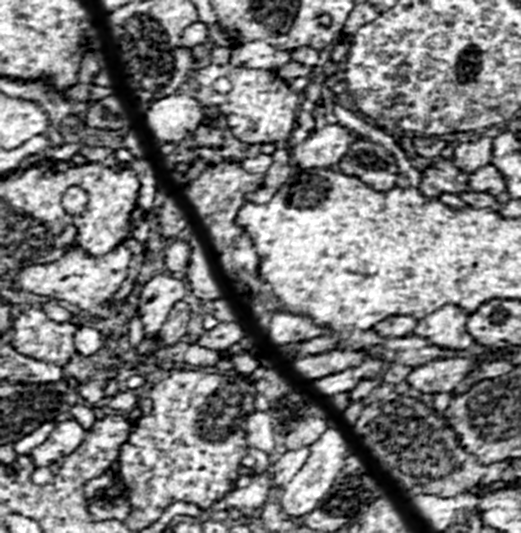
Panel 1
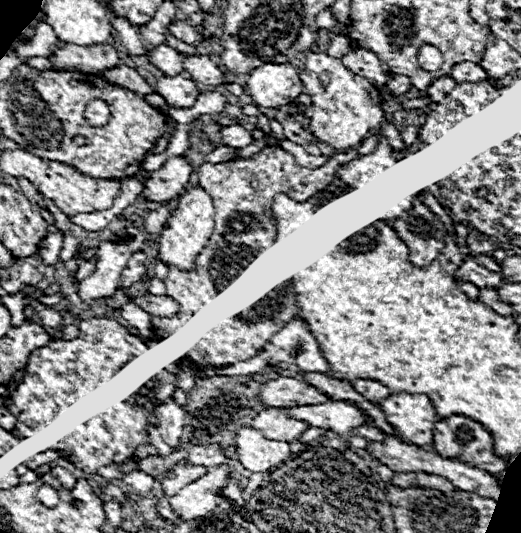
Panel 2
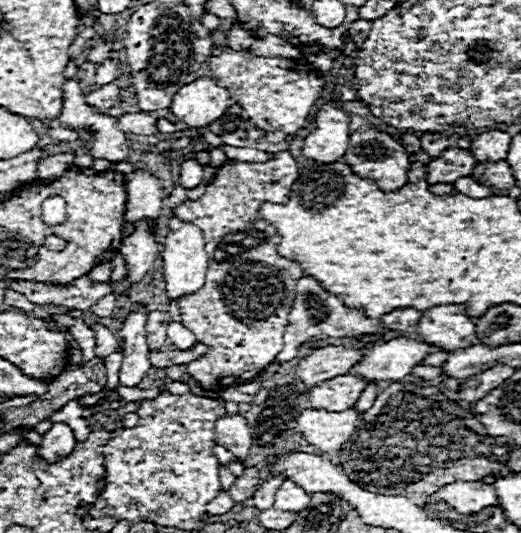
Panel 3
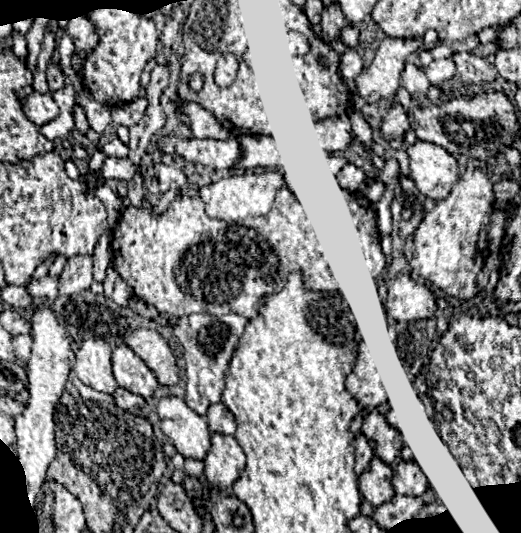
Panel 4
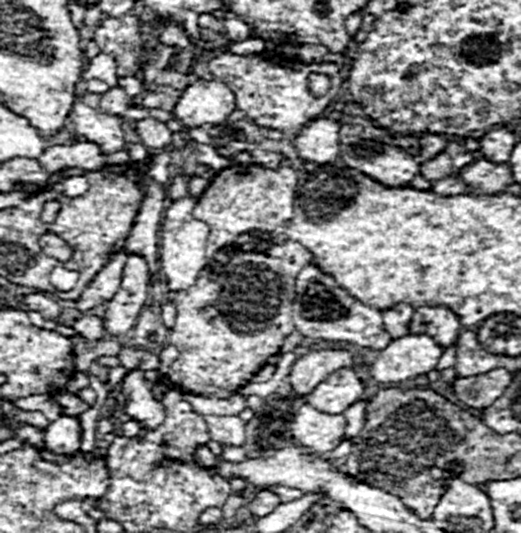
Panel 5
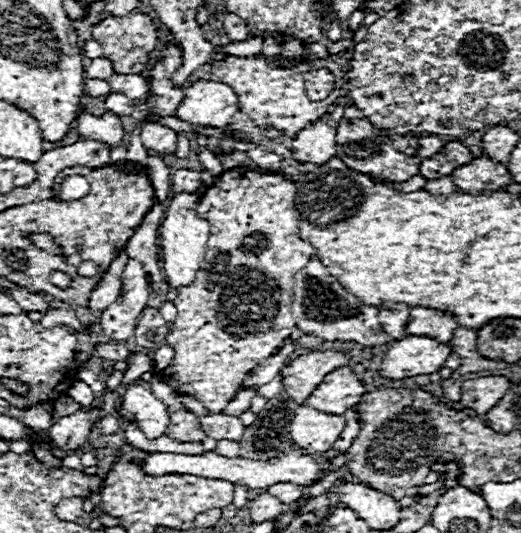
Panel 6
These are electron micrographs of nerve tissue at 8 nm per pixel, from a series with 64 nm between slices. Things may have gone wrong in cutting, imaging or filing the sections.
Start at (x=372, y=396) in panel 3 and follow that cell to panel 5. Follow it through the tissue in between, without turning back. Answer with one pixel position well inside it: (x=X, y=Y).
(x=356, y=416)

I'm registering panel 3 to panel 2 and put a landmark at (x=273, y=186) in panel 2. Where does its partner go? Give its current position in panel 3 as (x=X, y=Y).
(x=247, y=196)

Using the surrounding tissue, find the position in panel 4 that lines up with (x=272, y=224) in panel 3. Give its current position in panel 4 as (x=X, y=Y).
(x=287, y=277)

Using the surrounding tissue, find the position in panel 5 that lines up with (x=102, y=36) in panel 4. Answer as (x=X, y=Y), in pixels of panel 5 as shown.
(x=0, y=360)

